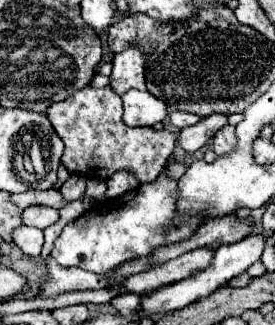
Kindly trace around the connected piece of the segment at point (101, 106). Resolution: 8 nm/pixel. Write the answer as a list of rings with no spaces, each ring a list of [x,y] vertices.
[[[84,87],[60,103],[52,103],[46,111],[54,131],[66,143],[62,165],[72,175],[108,179],[116,171],[132,171],[140,183],[158,177],[168,157],[176,147],[176,135],[168,129],[156,131],[152,127],[126,127],[122,123],[122,99],[110,87]]]

